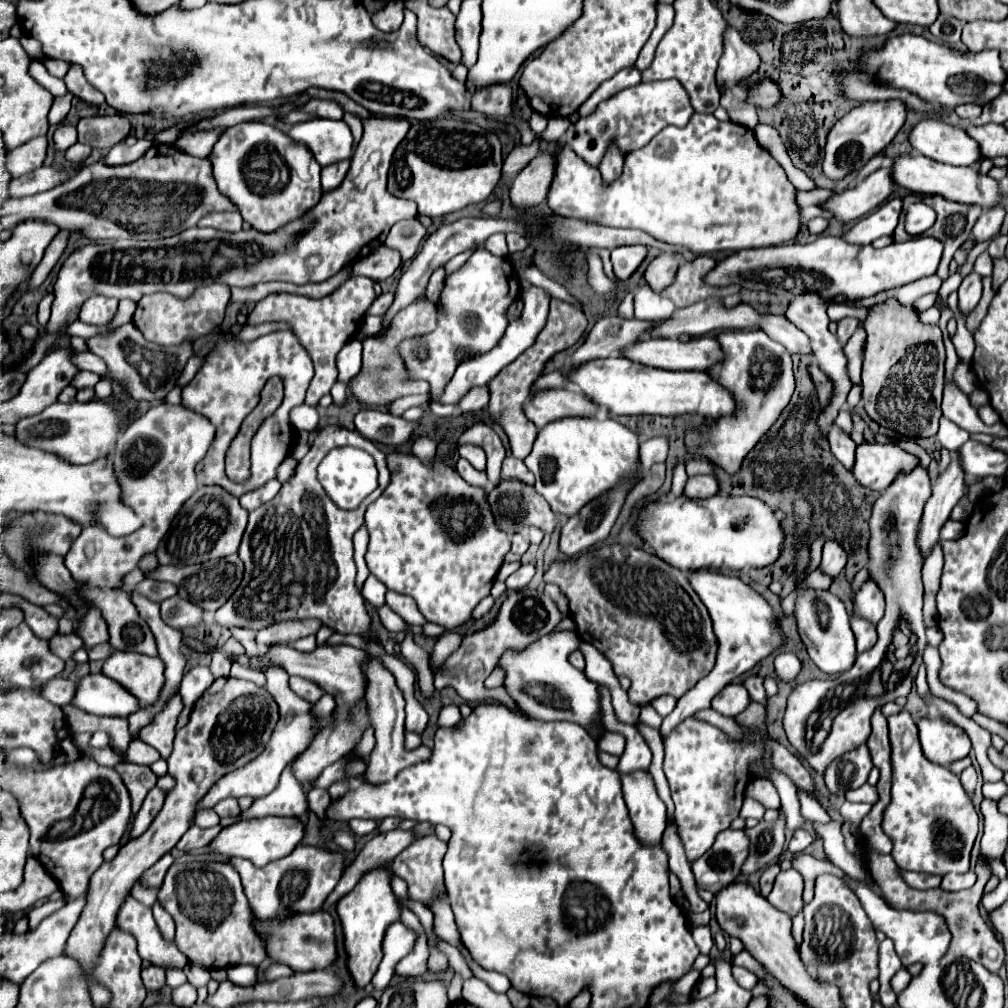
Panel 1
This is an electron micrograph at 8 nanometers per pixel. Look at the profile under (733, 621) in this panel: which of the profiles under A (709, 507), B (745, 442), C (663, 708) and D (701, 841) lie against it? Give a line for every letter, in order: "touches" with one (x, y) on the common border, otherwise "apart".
A: touches (706, 569)
B: apart
C: touches (672, 709)
D: touches (679, 723)

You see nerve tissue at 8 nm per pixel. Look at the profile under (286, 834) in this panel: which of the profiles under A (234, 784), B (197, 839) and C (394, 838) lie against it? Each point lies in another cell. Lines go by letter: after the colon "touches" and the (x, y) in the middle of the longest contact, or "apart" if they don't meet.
A: apart
B: touches (213, 838)
C: apart

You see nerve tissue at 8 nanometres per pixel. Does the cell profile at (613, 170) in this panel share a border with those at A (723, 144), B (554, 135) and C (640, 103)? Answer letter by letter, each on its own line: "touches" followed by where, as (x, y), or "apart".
A: touches (615, 180)
B: apart
C: touches (607, 150)

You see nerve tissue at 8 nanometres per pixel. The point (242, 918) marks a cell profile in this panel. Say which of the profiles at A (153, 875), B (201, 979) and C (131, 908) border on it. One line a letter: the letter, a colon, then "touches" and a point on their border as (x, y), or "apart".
A: touches (166, 871)
B: touches (199, 966)
C: touches (181, 951)

